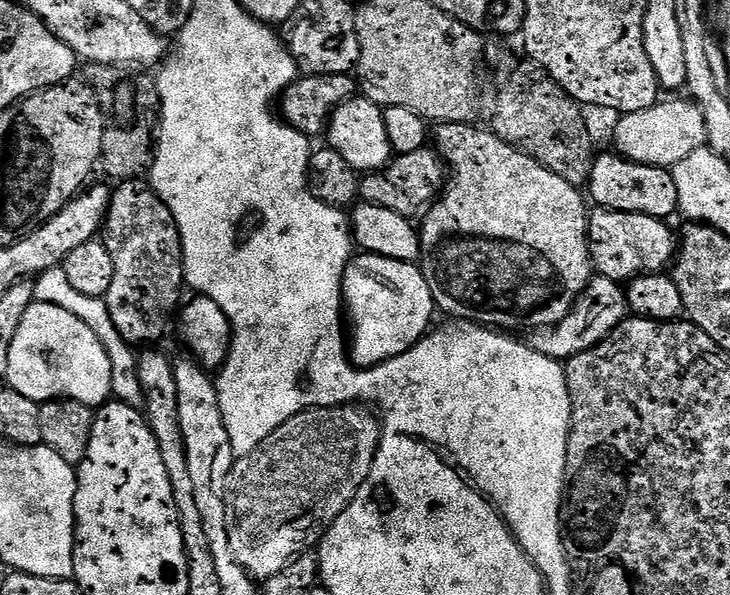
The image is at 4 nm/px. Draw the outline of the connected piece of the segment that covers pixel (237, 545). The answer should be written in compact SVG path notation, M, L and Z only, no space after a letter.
M356 404L308 408L278 426L253 452L233 463L234 495L230 507L234 517L234 551L253 577L276 576L297 556L315 549L335 520L349 511L348 503L360 496L360 488L380 451L382 424L372 412L375 411L371 407Z

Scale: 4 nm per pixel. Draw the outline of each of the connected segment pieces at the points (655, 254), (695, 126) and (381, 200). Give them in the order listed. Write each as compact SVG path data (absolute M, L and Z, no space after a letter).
M596 210L588 217L588 246L593 269L608 280L631 282L641 274L660 274L673 263L678 240L658 216Z
M661 99L654 106L637 112L625 112L616 124L615 151L625 160L655 168L672 170L687 155L705 147L707 141L706 118L699 103L688 100Z
M425 146L413 152L401 152L387 168L365 175L362 180L362 196L367 203L394 210L394 214L416 218L416 215L419 217L427 213L436 203L445 184L446 165L443 159L431 147Z

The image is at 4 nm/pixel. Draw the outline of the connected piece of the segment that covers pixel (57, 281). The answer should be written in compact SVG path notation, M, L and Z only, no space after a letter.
M63 266L51 268L43 272L35 279L33 285L33 299L39 304L56 305L66 309L70 313L84 320L95 332L102 344L109 351L112 364L112 388L113 395L123 404L130 405L132 408L140 408L142 404L141 377L138 369L138 358L129 345L125 344L124 339L118 334L117 327L114 326L113 319L110 318L109 306L103 297L90 296L79 293L70 283L70 278L66 275Z

